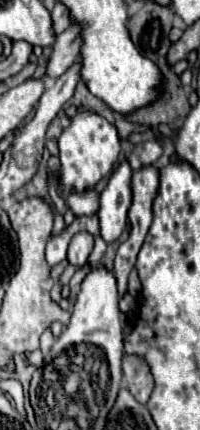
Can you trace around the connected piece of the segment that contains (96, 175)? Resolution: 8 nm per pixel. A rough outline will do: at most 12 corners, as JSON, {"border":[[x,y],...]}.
{"border":[[79,108],[59,138],[59,194],[109,176],[121,144]]}

